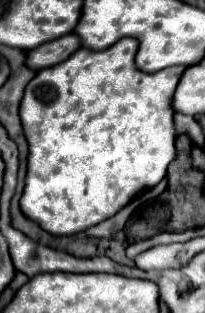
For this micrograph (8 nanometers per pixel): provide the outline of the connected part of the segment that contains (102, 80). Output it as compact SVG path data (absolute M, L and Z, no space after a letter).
M122 38L106 50L80 48L54 68L40 70L24 90L20 118L30 144L30 158L20 208L50 234L76 234L112 218L136 194L154 188L176 158L172 100L186 68L170 66L156 74L146 74L136 68L136 52L138 40L134 38Z

